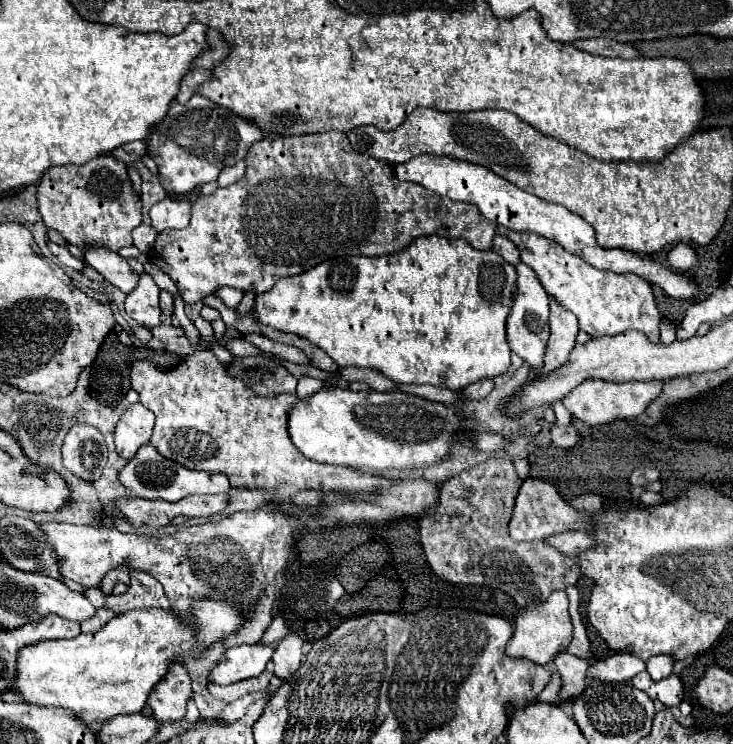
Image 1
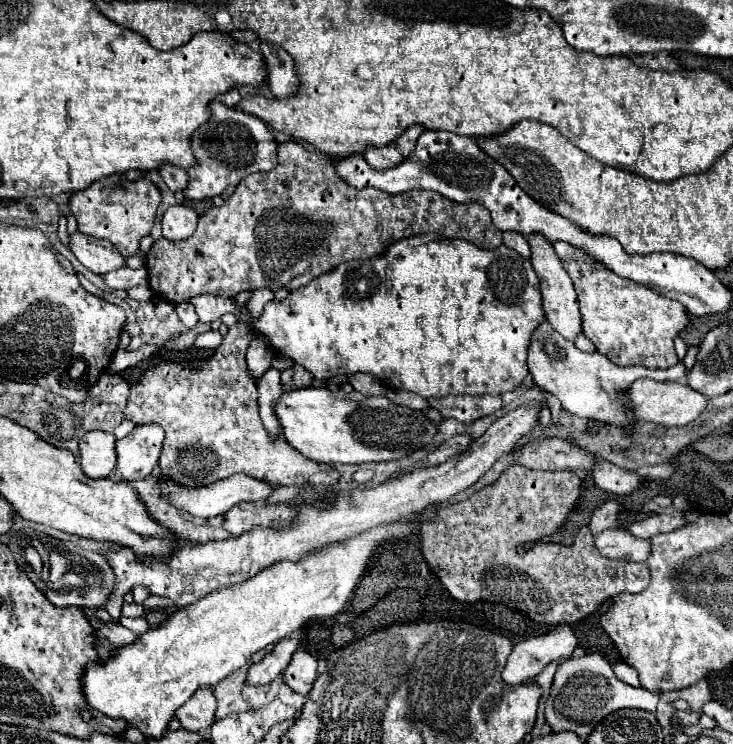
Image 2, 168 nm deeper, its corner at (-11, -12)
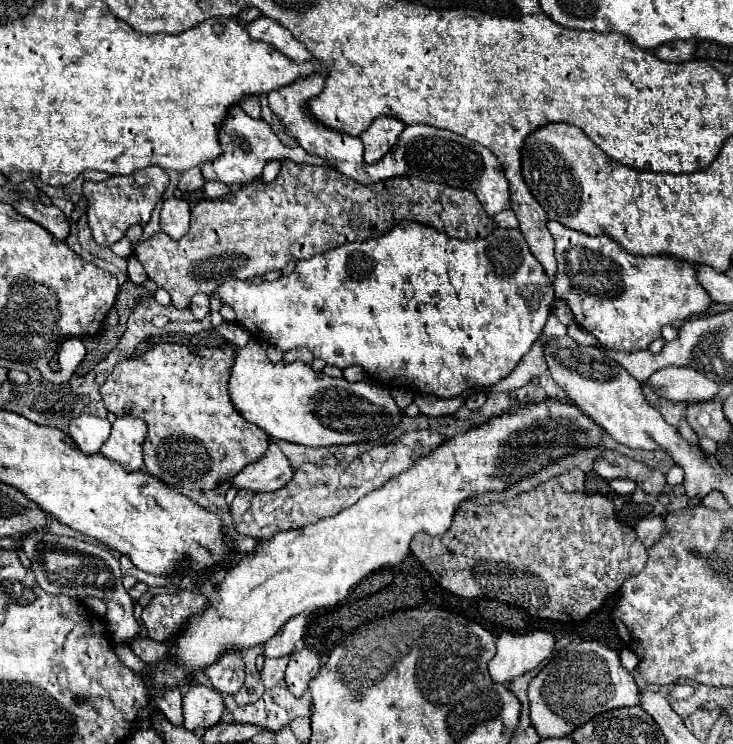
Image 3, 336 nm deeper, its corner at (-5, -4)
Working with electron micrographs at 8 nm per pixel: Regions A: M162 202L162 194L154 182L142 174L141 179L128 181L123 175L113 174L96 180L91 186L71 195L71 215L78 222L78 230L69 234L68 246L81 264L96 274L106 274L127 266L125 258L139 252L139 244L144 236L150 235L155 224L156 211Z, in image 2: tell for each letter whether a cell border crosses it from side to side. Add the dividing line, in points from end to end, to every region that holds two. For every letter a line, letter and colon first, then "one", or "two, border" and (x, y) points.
A: two, border (77, 230), (93, 237), (106, 239), (124, 258)

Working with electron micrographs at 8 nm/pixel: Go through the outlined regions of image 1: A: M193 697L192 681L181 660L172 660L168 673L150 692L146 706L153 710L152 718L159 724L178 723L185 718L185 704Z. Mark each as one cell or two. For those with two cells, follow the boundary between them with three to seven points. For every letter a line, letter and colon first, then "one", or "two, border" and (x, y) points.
A: one

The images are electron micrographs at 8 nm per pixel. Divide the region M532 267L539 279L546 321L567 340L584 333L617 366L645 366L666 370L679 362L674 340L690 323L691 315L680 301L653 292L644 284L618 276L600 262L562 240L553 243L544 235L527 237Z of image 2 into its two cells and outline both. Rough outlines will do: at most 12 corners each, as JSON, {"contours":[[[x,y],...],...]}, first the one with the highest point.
{"contours":[[[529,235],[546,321],[563,338],[582,333],[572,279],[553,243]],[[569,242],[582,333],[622,367],[666,370],[691,319]]]}

